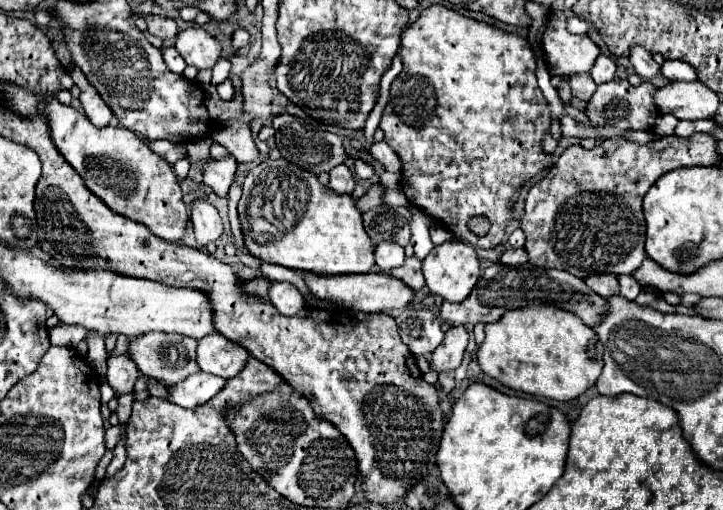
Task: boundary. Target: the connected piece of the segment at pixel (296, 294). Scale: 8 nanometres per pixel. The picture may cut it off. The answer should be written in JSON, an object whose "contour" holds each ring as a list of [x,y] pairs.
{"contour":[[[274,282],[274,286],[270,288],[270,302],[284,316],[294,316],[302,308],[306,308],[306,300],[300,290],[288,282]]]}

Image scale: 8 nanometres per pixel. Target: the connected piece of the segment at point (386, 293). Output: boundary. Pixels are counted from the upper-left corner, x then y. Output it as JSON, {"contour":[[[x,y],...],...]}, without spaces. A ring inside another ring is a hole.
{"contour":[[[304,274],[306,286],[312,290],[314,296],[320,300],[328,300],[334,304],[342,304],[344,308],[354,308],[362,312],[386,312],[404,308],[408,302],[414,300],[414,290],[410,290],[402,280],[390,274],[340,274],[340,276],[318,276],[318,274]]]}

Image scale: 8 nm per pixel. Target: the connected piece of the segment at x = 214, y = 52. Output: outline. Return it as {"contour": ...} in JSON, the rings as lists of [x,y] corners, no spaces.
{"contour":[[[186,28],[176,36],[176,50],[186,60],[186,64],[202,68],[212,68],[220,58],[220,42],[202,28]]]}

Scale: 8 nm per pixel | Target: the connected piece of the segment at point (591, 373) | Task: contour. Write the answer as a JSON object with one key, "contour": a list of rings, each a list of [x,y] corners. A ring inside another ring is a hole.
{"contour":[[[538,304],[506,310],[498,322],[486,324],[486,340],[478,348],[476,358],[488,376],[500,380],[508,388],[566,402],[578,398],[596,384],[602,370],[602,352],[602,344],[598,344],[594,330],[574,312]]]}

